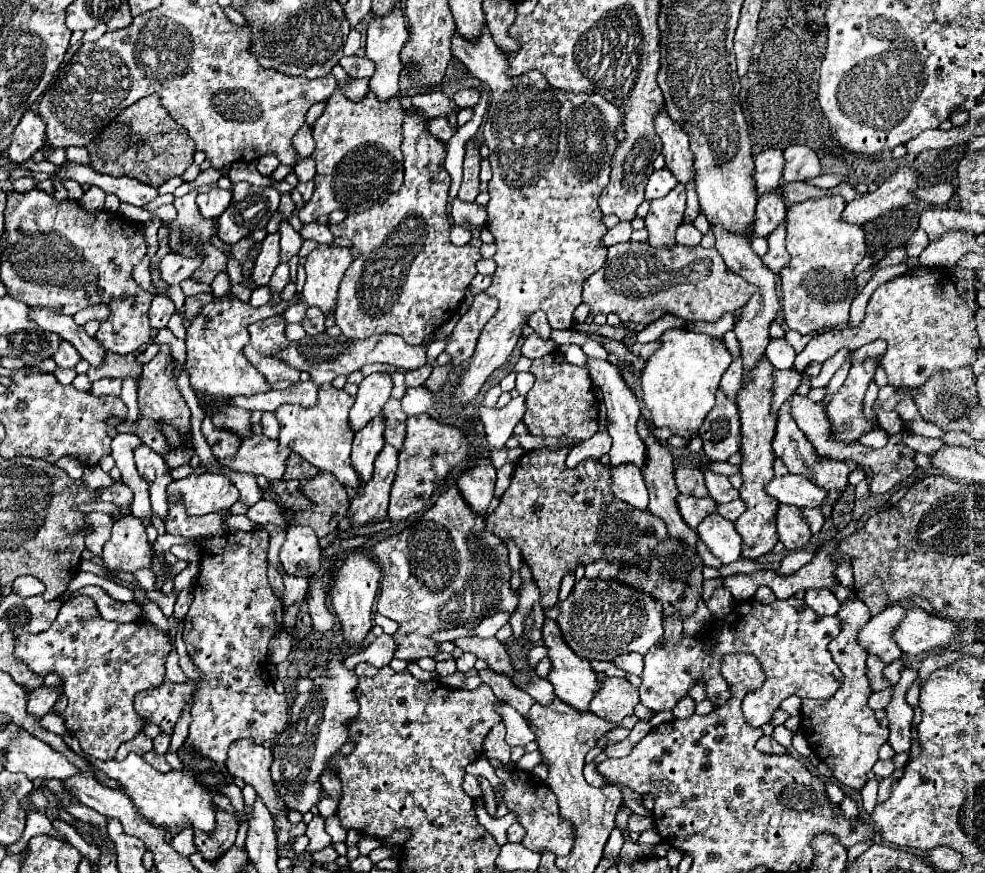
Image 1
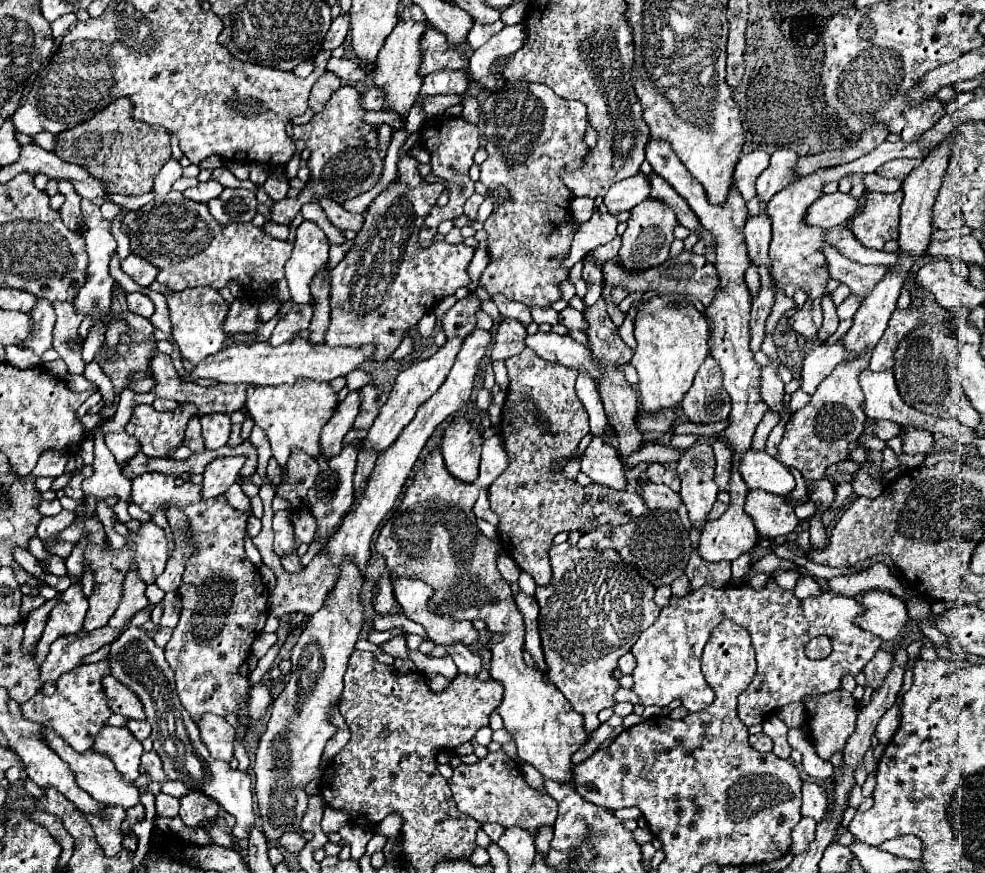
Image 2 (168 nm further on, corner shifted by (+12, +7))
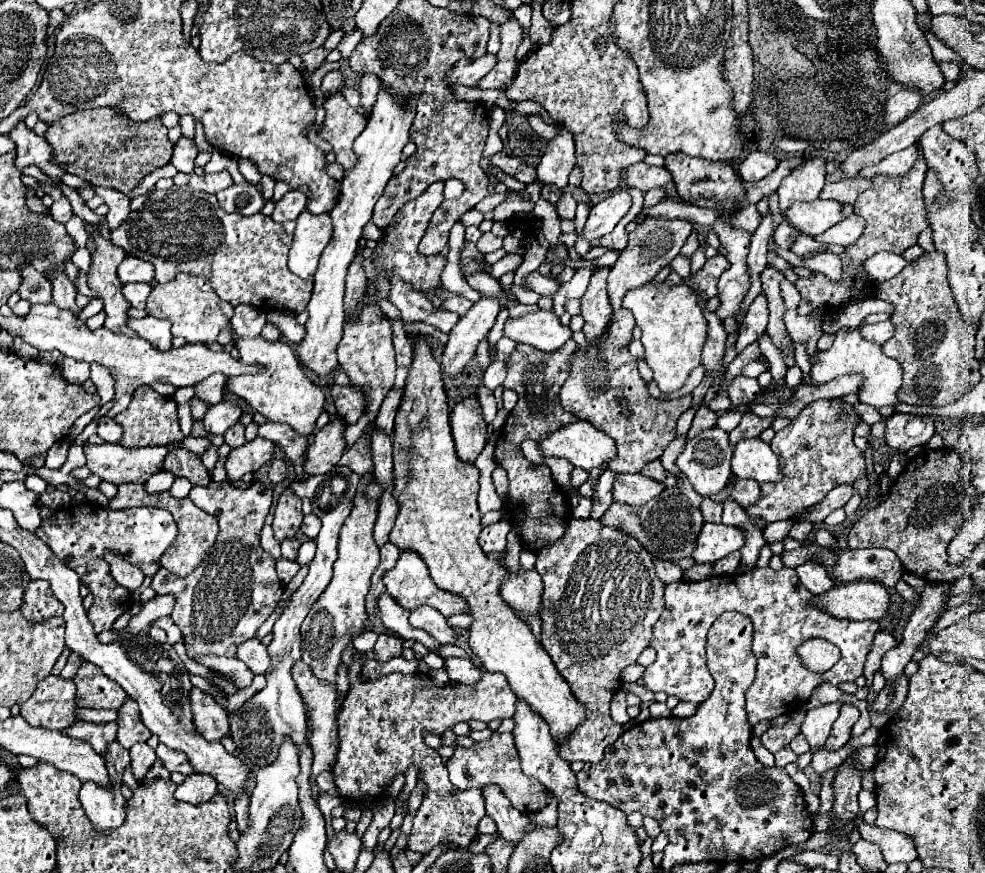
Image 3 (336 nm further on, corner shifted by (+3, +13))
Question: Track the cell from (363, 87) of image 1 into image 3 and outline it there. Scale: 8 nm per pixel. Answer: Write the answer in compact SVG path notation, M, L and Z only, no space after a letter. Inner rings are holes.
M331 70L331 72L323 78L321 92L323 92L325 96L331 96L331 94L339 92L341 84L343 84L343 76L341 76L341 72L339 72L339 70Z

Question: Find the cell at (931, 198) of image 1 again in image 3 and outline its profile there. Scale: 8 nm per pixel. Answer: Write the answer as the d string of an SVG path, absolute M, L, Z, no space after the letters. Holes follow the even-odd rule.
M849 178L849 180L841 180L835 184L825 184L825 188L821 190L821 200L835 200L841 204L853 204L855 198L865 190L865 186L869 186L871 180L859 180L859 178Z

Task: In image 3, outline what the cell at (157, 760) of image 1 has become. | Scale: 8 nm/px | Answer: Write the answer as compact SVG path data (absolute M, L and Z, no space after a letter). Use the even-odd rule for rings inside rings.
M159 744L157 746L157 758L163 762L163 766L169 770L169 772L181 772L185 776L193 774L195 770L191 770L191 764L187 760L187 754L183 752L175 752L171 748L167 748L165 744Z

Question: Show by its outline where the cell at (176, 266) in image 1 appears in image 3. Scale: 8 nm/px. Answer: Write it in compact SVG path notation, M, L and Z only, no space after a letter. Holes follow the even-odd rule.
M125 256L125 260L117 268L117 276L119 280L123 280L123 284L151 282L155 278L155 268L149 262L143 262L135 256Z

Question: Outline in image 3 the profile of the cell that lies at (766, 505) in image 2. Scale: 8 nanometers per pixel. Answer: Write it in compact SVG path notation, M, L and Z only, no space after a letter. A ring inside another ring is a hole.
M733 478L727 488L723 488L723 492L715 494L715 496L709 496L711 500L715 502L725 502L727 498L735 500L737 504L741 506L749 506L753 504L757 498L759 498L759 484L755 480L739 480L739 478Z

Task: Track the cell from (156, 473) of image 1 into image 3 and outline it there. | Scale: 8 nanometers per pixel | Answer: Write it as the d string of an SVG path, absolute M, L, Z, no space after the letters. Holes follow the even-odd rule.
M103 416L103 418L99 418L99 422L97 422L97 434L99 434L99 438L103 438L105 442L119 442L119 438L121 438L121 434L123 434L123 428L121 428L115 420Z

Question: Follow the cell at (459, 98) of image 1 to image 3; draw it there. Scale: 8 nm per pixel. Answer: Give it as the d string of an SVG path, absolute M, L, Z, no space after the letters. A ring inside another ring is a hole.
M485 54L475 60L463 58L447 72L447 80L449 80L449 84L463 84L463 86L475 88L479 84L479 80L493 70L495 64L497 64L497 56L493 56L493 54Z

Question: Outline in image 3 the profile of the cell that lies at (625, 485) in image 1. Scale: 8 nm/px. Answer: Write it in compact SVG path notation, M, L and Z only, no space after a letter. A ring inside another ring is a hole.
M577 420L541 438L539 452L543 456L565 458L577 468L591 470L615 458L615 442L589 422Z

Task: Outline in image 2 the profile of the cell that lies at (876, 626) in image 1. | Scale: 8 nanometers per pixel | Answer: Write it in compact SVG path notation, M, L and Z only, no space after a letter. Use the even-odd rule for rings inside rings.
M772 578L766 588L756 592L748 584L712 588L690 592L684 598L670 598L670 604L662 608L660 616L648 626L630 650L636 658L632 672L634 692L644 706L668 706L674 698L682 700L682 706L690 712L706 708L714 700L712 688L706 684L700 672L702 650L712 630L722 620L738 622L752 636L756 650L758 672L752 684L738 696L738 718L746 724L760 724L768 714L776 712L784 704L800 702L810 694L834 692L840 688L844 674L858 674L870 658L880 650L882 640L862 630L854 620L862 616L862 604L854 598L846 598L832 592L822 592L818 598L798 600L790 590L782 590ZM816 636L828 636L832 640L832 654L824 660L810 660L804 654L806 642Z

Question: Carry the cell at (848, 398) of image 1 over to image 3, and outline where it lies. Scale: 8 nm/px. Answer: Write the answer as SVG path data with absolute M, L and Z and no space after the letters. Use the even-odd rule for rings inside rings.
M839 398L817 400L803 408L801 414L771 440L771 448L779 456L779 470L783 478L773 484L761 484L759 500L745 508L747 516L761 518L765 524L791 520L801 510L821 502L835 486L853 484L857 478L867 476L865 456L853 444L853 428L857 420L859 416L853 406Z

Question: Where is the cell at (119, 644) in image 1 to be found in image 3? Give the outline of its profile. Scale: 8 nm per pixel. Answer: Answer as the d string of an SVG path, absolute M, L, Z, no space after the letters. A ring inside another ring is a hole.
M59 676L43 678L31 698L21 704L21 716L31 726L43 726L63 732L75 718L75 684Z

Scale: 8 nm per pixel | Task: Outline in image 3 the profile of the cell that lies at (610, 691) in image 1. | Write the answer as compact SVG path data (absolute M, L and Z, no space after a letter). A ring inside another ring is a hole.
M569 520L567 532L559 542L539 548L535 570L543 578L543 600L539 610L543 622L541 644L553 658L559 674L567 680L573 696L587 712L579 728L559 744L559 756L567 762L601 762L605 748L623 734L623 726L615 724L609 716L609 702L621 686L619 674L625 666L637 662L641 650L649 646L653 624L665 606L665 584L657 578L649 552L639 546L633 536L607 528L605 524L599 524L599 520Z

